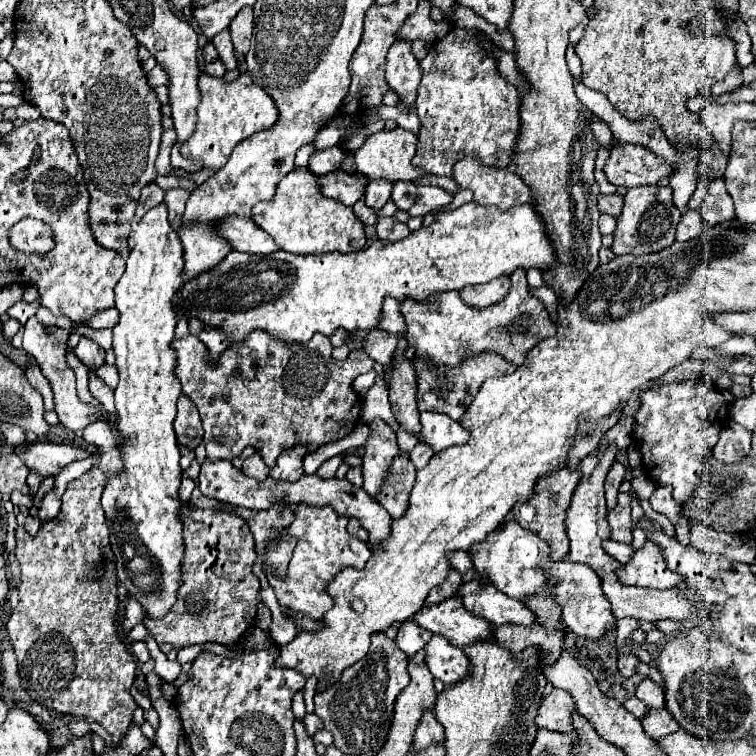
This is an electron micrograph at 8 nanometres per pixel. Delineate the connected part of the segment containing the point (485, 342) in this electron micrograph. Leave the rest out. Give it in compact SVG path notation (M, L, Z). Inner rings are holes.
M517 268L517 272L511 274L511 288L497 304L475 308L465 304L459 292L441 292L441 296L435 296L429 304L405 300L401 304L401 312L407 326L405 340L407 346L415 348L415 356L425 358L427 354L431 364L449 368L455 368L465 358L479 356L481 352L499 354L513 364L523 364L529 348L557 332L545 304L529 292L523 268Z

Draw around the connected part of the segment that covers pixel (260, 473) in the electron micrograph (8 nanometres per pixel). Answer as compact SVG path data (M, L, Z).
M253 454L253 456L249 456L249 458L243 462L243 474L255 478L257 482L263 482L263 480L269 476L269 468L267 468L267 464L263 462L261 454L259 454L259 456Z

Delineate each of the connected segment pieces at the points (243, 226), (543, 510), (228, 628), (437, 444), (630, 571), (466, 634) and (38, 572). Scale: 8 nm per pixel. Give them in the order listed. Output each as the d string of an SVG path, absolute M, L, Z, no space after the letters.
M231 216L229 220L225 220L225 224L221 224L221 232L225 232L227 240L239 252L273 254L279 250L273 238L263 228L259 228L251 218L245 220L241 216Z
M561 468L549 476L543 476L541 480L537 480L537 488L535 488L535 496L531 500L527 500L525 504L517 504L513 508L515 520L523 526L529 528L531 532L537 532L537 536L541 536L543 540L549 542L551 552L553 552L553 560L559 560L561 556L567 556L567 540L565 540L565 512L571 504L571 496L579 484L581 472L579 470L567 470Z
M191 504L183 508L185 520L185 560L177 604L161 620L145 618L145 628L159 644L173 644L183 648L189 644L219 642L235 644L255 620L255 602L259 578L253 574L257 560L253 534L243 518L235 512L201 510Z
M421 412L421 426L421 442L429 444L435 452L441 452L453 444L469 442L469 430L445 414Z
M647 540L645 546L637 550L627 564L617 568L617 576L625 584L645 588L671 588L683 580L681 574L667 568L661 546L651 540Z
M451 596L439 604L431 604L421 608L411 616L415 624L421 628L441 634L453 646L465 650L471 644L487 642L493 636L493 624L485 618L475 618L465 606L461 596Z
M97 420L83 430L83 440L87 444L97 444L103 452L97 466L87 470L81 478L69 482L63 494L63 508L57 518L41 524L35 538L29 542L23 528L17 526L17 550L15 556L21 568L21 584L19 584L19 602L13 610L7 632L13 642L13 650L19 664L19 676L25 692L37 700L39 704L57 710L61 714L77 716L77 718L93 718L101 726L109 730L113 742L117 744L121 736L133 722L133 710L137 702L131 696L131 686L137 674L135 656L129 652L123 634L119 632L119 596L117 596L117 566L115 556L109 544L109 526L101 508L101 494L109 476L117 476L125 472L123 452L117 436L111 432L105 420Z

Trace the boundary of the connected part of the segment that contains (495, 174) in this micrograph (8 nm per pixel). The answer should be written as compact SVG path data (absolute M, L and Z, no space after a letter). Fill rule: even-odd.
M467 156L457 160L457 164L453 166L453 180L461 190L469 190L473 192L473 200L479 206L497 206L501 210L511 210L515 206L527 204L533 200L533 192L531 188L521 180L521 176L517 176L513 170L509 168L501 168L501 170L491 170L491 168L481 168L479 160L475 156Z

